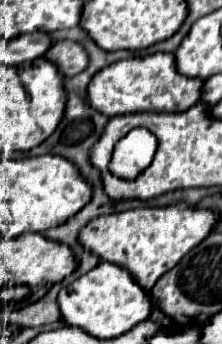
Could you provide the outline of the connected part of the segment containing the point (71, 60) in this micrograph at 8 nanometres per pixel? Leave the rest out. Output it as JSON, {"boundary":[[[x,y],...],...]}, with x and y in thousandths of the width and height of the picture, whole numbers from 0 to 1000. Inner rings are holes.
{"boundary":[[[320,116],[248,122],[203,151],[203,169],[230,174],[266,198],[275,221],[293,221],[293,227],[320,227],[320,221],[374,209],[392,192],[392,157],[374,151],[374,134],[347,122],[320,122]]]}

